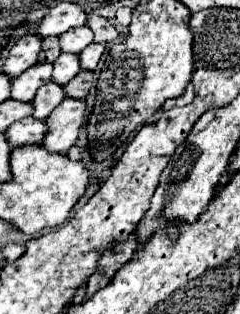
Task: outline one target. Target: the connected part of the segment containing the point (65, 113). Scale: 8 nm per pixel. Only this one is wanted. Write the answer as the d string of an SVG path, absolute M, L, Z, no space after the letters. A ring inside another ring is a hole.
M65 99L55 111L45 119L47 135L41 141L41 147L51 153L63 153L75 145L79 129L85 121L85 101Z

